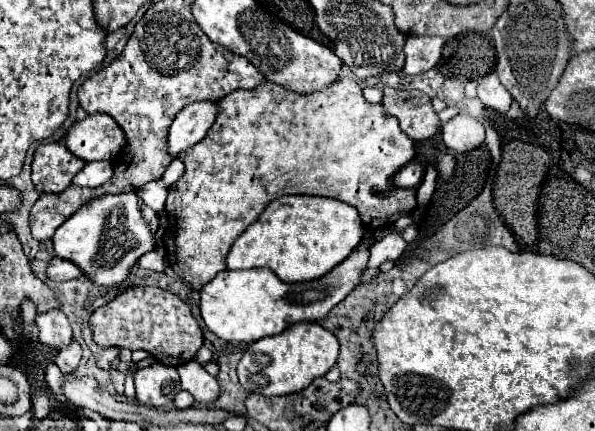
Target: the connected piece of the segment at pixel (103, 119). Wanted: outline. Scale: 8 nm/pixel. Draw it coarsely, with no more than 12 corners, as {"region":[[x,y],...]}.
{"region":[[91,114],[67,132],[67,148],[85,162],[115,160],[123,130]]}

